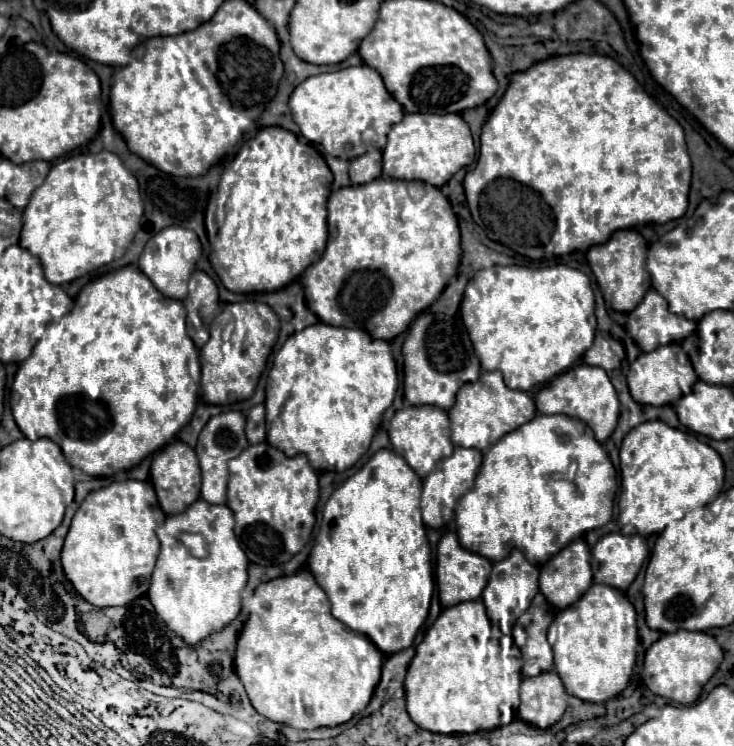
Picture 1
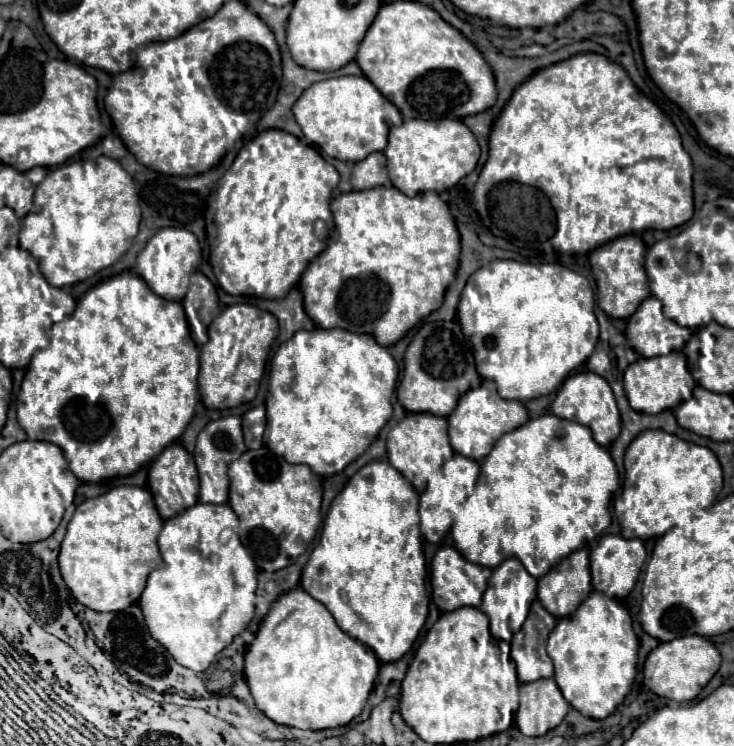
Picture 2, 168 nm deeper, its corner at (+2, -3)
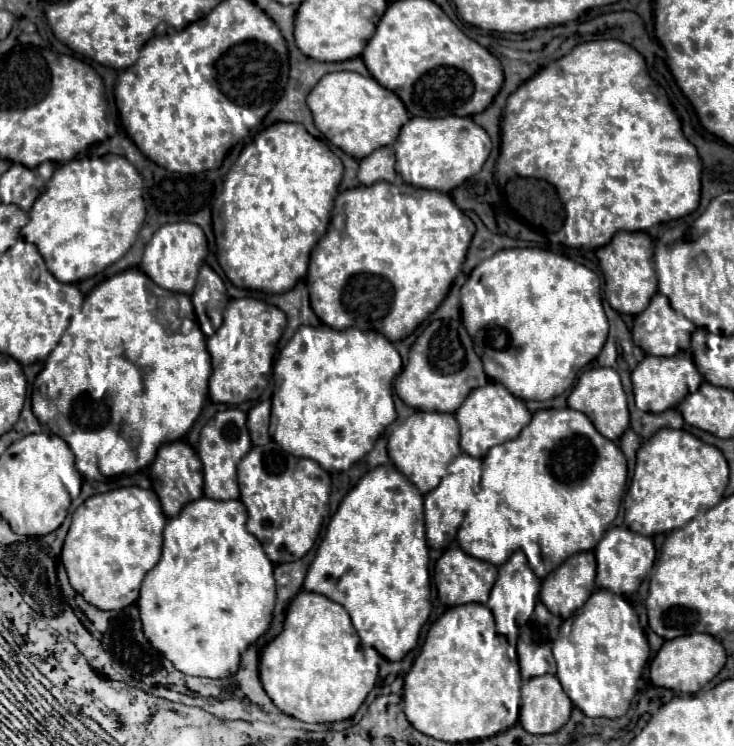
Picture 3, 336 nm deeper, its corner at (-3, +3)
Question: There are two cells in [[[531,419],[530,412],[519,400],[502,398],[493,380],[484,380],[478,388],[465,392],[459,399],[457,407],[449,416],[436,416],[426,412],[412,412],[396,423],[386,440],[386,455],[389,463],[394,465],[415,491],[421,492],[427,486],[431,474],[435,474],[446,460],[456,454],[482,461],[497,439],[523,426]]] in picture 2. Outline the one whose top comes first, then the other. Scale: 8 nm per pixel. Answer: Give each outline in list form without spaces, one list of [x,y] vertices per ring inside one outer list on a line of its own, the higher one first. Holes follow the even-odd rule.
[[[484,380],[478,388],[465,392],[459,399],[457,407],[446,417],[448,421],[448,437],[450,444],[461,456],[482,461],[497,439],[523,426],[531,419],[530,412],[519,400],[502,398],[493,380]]]
[[[426,412],[407,413],[391,428],[386,439],[385,456],[389,456],[388,462],[411,482],[417,492],[425,490],[429,476],[441,470],[445,461],[453,456],[453,448],[448,437],[448,421],[444,416]]]

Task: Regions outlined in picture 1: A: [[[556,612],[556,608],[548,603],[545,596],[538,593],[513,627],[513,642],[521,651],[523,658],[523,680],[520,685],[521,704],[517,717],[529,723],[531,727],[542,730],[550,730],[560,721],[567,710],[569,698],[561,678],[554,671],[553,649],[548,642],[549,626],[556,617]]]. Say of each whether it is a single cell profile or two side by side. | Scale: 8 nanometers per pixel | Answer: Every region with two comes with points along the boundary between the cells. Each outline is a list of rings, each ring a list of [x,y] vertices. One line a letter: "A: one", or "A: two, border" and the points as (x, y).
A: two, border (553, 670), (540, 672), (534, 676), (523, 677)

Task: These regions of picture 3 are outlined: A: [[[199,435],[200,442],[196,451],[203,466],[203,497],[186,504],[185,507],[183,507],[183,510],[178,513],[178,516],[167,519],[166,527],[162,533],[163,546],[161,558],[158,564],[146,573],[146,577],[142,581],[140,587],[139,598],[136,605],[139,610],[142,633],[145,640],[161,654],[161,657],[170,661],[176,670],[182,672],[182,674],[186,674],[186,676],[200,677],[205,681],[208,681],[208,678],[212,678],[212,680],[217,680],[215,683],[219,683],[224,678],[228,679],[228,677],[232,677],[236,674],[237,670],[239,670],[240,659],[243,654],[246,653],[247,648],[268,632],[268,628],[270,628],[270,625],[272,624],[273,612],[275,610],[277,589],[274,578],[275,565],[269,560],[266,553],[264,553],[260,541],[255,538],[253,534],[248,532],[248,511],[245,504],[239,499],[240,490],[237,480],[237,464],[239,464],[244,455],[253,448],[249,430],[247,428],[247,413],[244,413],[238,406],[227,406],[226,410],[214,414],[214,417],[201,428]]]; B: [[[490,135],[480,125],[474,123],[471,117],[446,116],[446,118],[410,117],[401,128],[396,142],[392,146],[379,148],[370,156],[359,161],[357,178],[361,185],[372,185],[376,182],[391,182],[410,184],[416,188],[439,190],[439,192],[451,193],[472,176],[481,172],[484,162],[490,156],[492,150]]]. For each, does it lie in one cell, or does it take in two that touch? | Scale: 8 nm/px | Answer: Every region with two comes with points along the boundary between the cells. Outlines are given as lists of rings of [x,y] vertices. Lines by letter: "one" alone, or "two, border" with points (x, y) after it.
A: two, border (203, 497), (219, 500), (238, 499)
B: two, border (392, 146), (395, 159), (394, 168), (400, 181)

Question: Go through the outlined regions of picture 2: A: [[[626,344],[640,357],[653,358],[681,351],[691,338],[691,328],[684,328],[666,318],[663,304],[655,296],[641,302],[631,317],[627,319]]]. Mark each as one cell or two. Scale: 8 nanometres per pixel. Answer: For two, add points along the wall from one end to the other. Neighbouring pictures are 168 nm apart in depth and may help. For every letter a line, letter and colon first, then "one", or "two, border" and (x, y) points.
A: one

